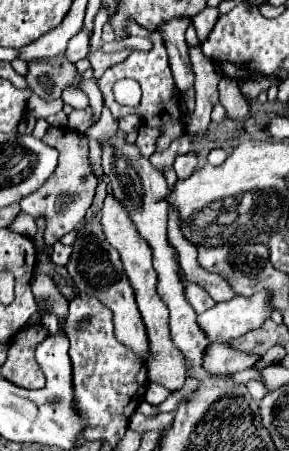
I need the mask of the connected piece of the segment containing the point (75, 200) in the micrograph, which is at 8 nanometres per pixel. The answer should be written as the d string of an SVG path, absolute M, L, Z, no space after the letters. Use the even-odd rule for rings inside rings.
M49 128L49 132L43 138L43 142L49 144L49 146L53 146L59 152L57 172L37 192L29 194L19 204L21 204L21 210L25 214L31 214L33 218L37 218L41 214L45 216L45 220L47 220L45 244L53 246L61 236L65 236L67 232L71 232L81 222L81 216L85 216L85 212L91 206L93 196L95 196L97 178L91 172L89 142L87 142L85 134L75 132L71 128ZM75 216L77 216L77 224L75 224Z

